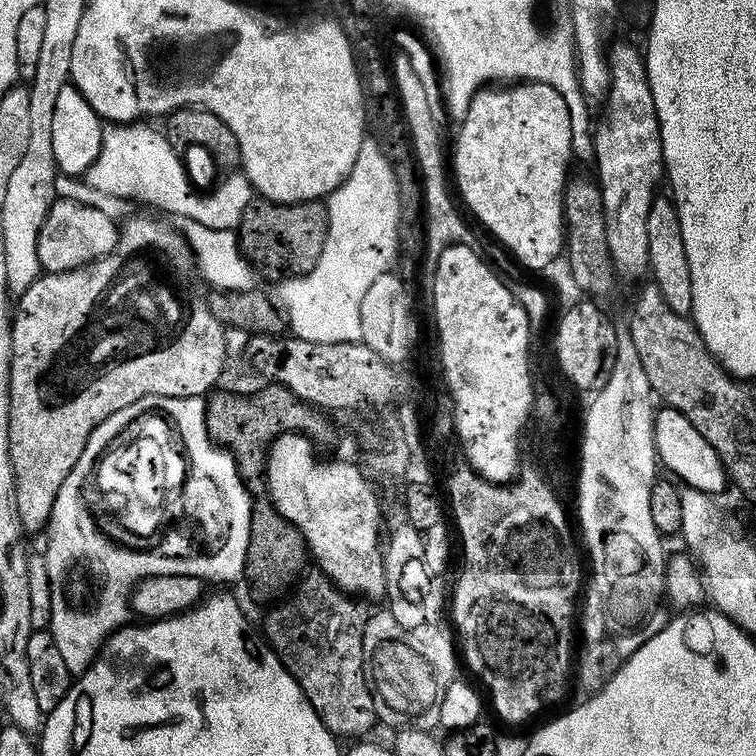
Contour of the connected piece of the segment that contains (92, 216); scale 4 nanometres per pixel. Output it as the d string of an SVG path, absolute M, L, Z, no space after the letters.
M55 199L48 207L48 213L44 219L42 230L38 234L38 262L45 273L69 272L75 268L81 268L83 264L93 264L106 254L110 254L120 243L120 228L117 221L108 220L106 214L91 209L90 206L75 204L69 200Z

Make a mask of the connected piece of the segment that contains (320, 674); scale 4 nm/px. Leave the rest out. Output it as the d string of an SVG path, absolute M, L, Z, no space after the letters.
M308 570L299 577L298 583L291 589L290 595L292 597L289 600L284 600L268 617L264 620L264 628L262 627L263 639L267 640L271 644L273 650L276 652L276 657L280 659L286 669L294 679L298 682L298 686L302 690L302 694L310 702L310 706L314 706L314 710L318 714L318 718L326 726L326 730L330 730L332 735L337 738L343 738L343 736L356 736L352 738L364 738L368 731L372 727L377 727L378 717L376 715L376 707L374 706L374 698L372 697L372 687L368 685L368 677L364 671L364 627L368 621L370 615L369 609L364 609L359 604L359 599L353 598L349 593L344 592L339 586L334 583L325 572L319 570Z

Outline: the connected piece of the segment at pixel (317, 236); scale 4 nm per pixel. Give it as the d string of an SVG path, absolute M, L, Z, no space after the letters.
M261 199L250 203L246 206L238 227L240 251L250 256L252 252L251 259L257 265L260 263L268 276L305 276L310 270L314 270L324 249L328 237L329 215L329 209L320 200L274 204L270 200Z

